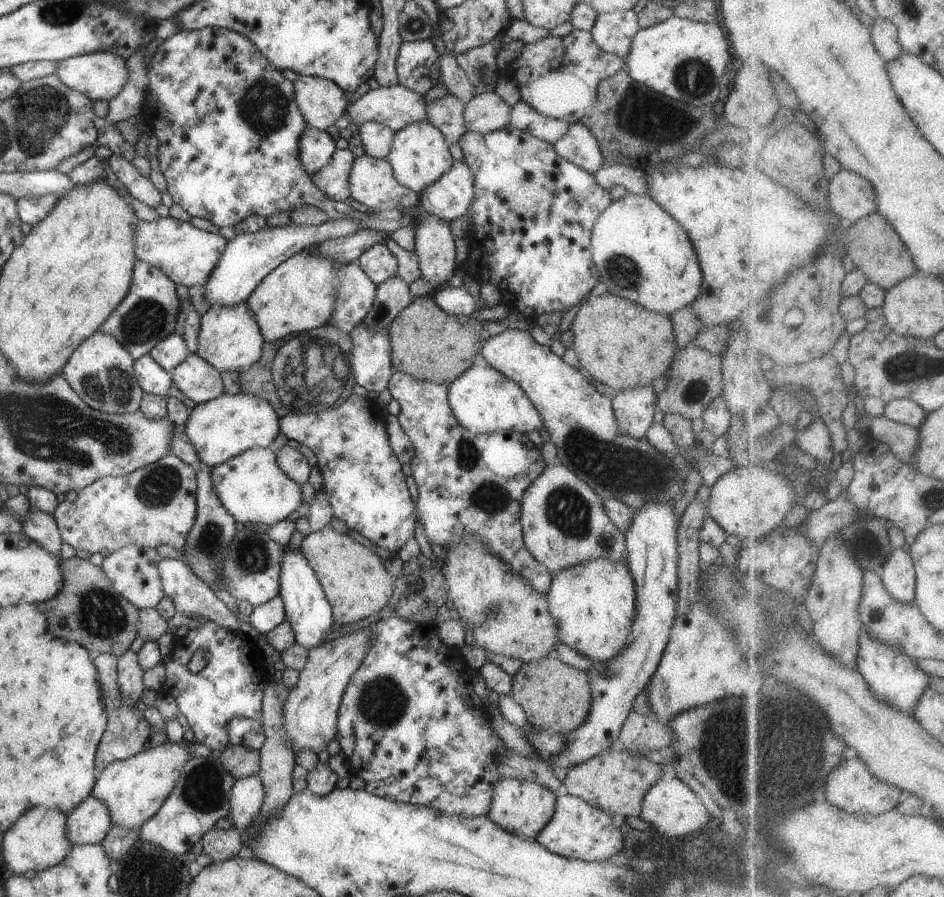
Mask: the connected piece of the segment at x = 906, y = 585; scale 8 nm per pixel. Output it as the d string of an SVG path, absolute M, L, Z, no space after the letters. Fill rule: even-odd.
M894 548L882 575L892 596L908 604L917 602L917 568L911 552L905 548Z

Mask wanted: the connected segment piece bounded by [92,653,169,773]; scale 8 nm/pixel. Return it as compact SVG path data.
M99 653L92 657L94 666L98 671L98 684L100 685L100 692L102 693L102 702L104 702L104 708L106 714L108 714L107 726L98 748L96 748L96 771L101 772L114 761L126 760L130 756L134 756L139 752L144 752L148 748L154 748L158 744L164 744L168 742L169 738L165 732L158 732L158 730L152 730L152 726L144 720L144 715L140 715L137 712L136 706L130 706L124 702L124 698L120 696L120 690L118 690L118 673L117 673L117 660L118 657L108 654Z

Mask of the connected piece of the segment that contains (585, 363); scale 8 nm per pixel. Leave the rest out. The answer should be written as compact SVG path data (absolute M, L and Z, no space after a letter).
M610 292L590 295L584 300L570 330L581 371L616 392L650 385L656 378L667 375L679 348L669 315L650 312Z

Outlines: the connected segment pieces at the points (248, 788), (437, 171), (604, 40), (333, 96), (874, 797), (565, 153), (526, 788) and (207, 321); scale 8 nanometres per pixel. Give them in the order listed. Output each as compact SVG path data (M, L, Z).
M257 774L236 779L230 795L230 812L227 816L232 820L233 828L242 831L257 820L264 795L264 786Z
M428 121L408 124L395 132L387 160L390 162L393 175L400 184L410 188L419 195L427 186L436 182L456 160L450 155L449 144L444 135Z
M634 9L597 14L590 36L604 51L624 59L630 52L632 40L641 29Z
M299 75L294 83L294 102L306 124L325 131L347 113L349 97L331 80Z
M863 758L846 760L844 766L840 766L834 772L832 780L828 782L828 798L830 798L830 802L840 806L842 810L846 810L850 814L860 816L864 816L864 814L876 814L878 816L898 809L906 799L907 794L903 788L880 780L880 777L872 772L872 769Z
M582 120L569 124L568 132L556 140L553 147L562 158L592 174L606 161L600 152L599 141Z
M502 778L492 792L492 804L488 809L487 815L496 826L510 834L516 834L522 838L536 840L542 828L550 822L555 811L557 794L552 790L540 786L537 782L528 782L521 778Z
M240 302L236 306L212 306L200 318L198 342L196 355L206 360L221 373L241 373L250 368L252 364L260 360L265 343L260 326L246 302Z

